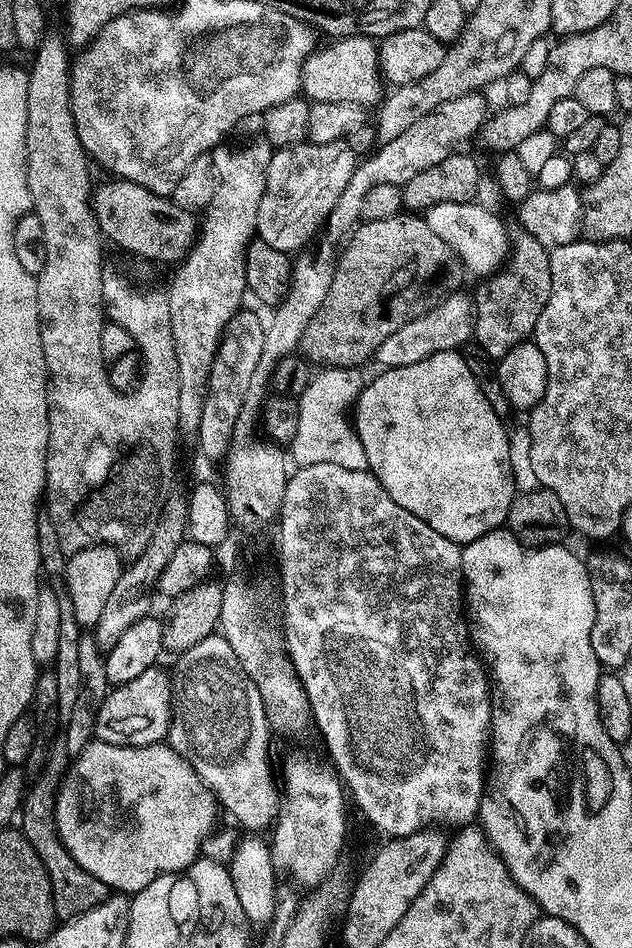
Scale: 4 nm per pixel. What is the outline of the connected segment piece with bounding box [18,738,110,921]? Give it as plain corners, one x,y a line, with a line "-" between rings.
63,738
53,739
50,747
52,753
49,754
40,777
33,784
31,781
30,787
25,791
24,803
20,806
18,827
30,842
30,846
34,846
38,858
42,858
42,866
46,866
46,874
50,878
56,915
61,921
66,921
73,920
78,914
86,914
86,910
94,910
94,906
103,904
108,899
110,890
106,882
98,882
94,874
86,874
86,870
82,870
82,866
74,862
69,853
64,856
67,852
66,846
62,841
56,844
60,835
57,833
52,836
52,830
56,827
56,816
48,816
48,808
44,808
44,788
54,788
59,792
60,783
64,781
64,775
68,773
70,767
70,757

